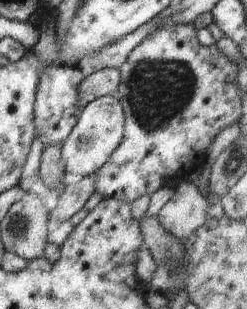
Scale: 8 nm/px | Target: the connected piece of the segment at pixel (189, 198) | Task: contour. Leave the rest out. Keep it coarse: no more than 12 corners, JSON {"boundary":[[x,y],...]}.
{"boundary":[[183,180],[157,217],[184,241],[206,223],[211,200]]}

